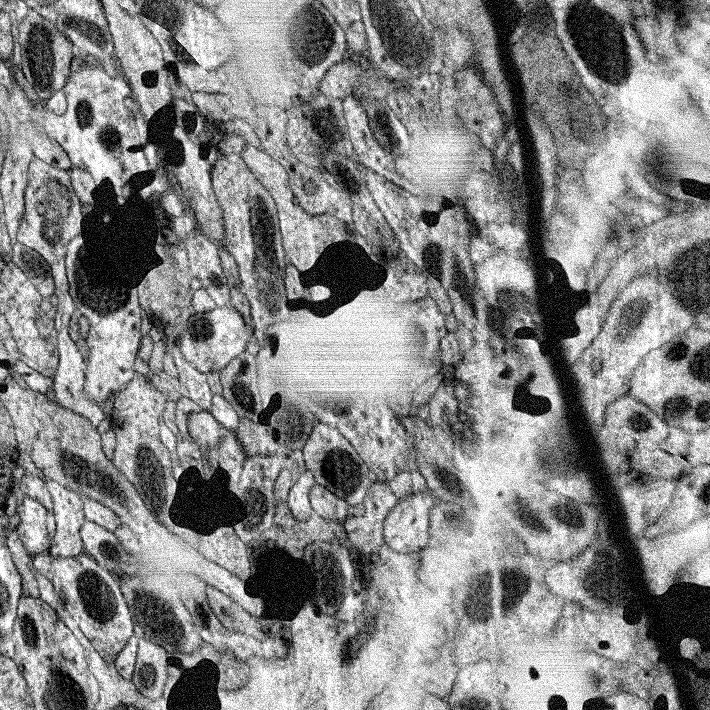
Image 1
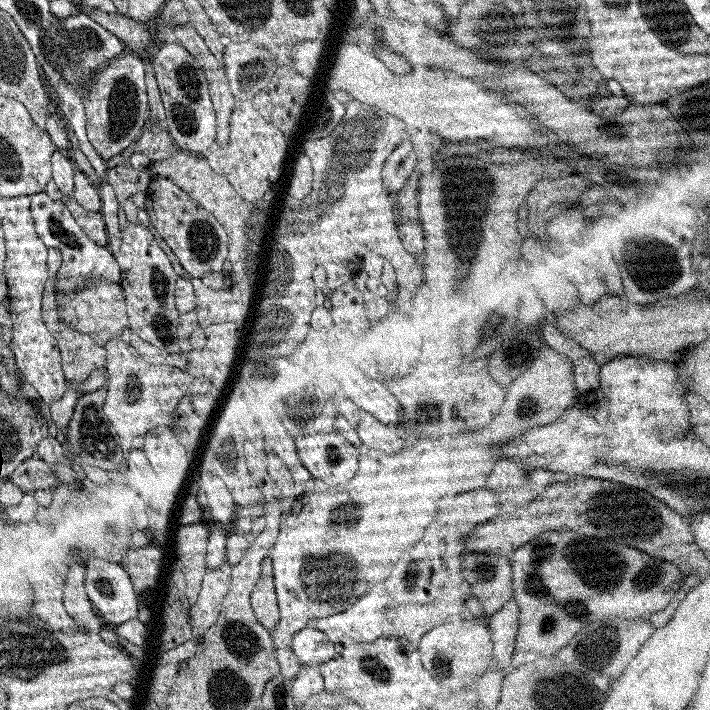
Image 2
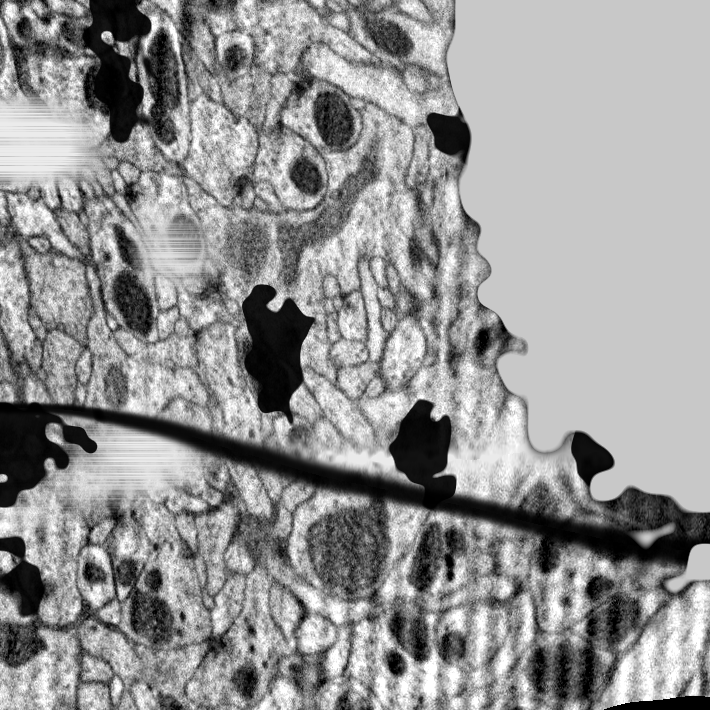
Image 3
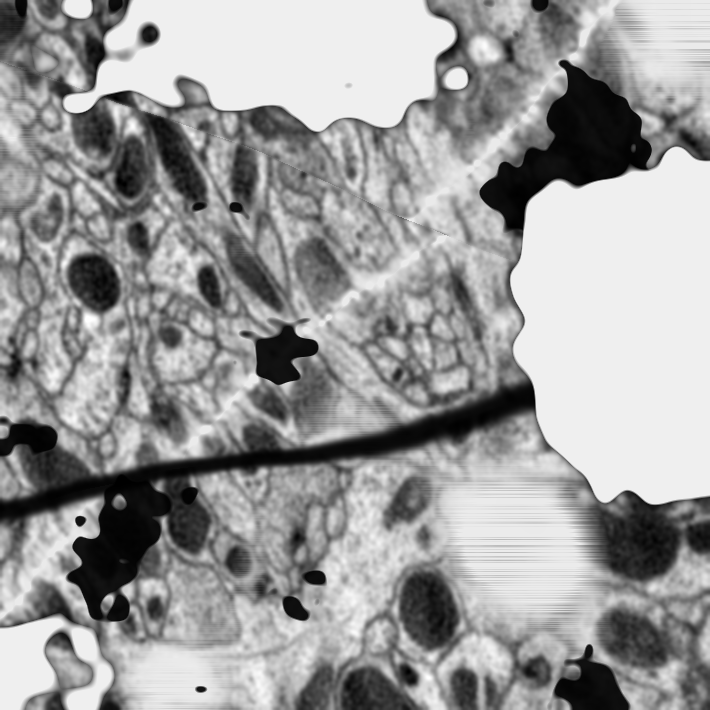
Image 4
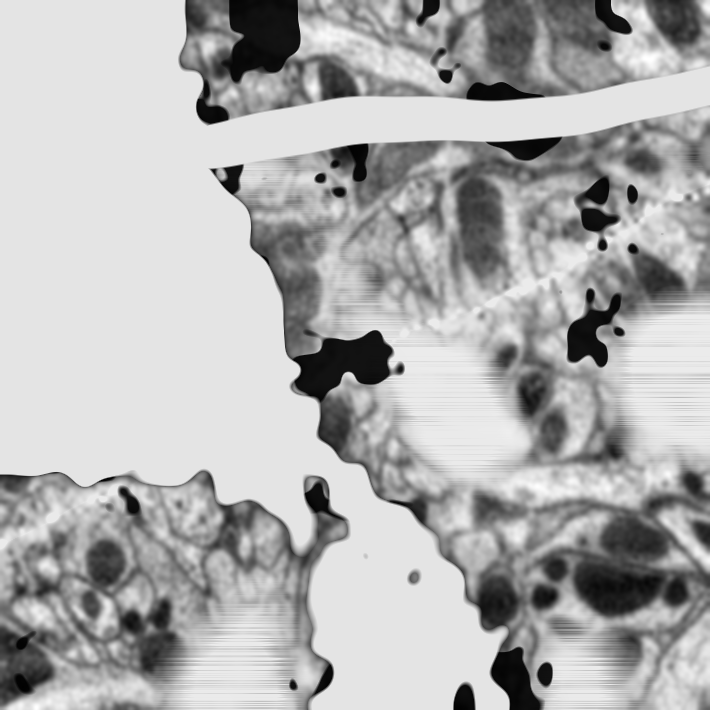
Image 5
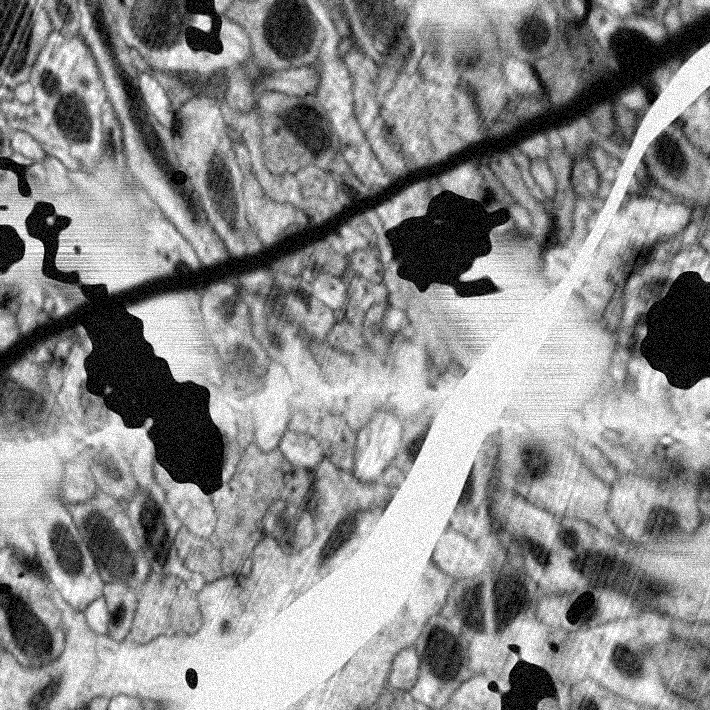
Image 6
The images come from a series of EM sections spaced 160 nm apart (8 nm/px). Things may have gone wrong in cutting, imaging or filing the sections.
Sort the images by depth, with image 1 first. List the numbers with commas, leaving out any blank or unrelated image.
1, 6, 4, 5, 2, 3

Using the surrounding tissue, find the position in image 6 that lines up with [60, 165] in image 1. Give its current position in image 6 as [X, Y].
[31, 150]

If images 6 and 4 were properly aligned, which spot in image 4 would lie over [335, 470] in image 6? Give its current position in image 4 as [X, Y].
[371, 471]

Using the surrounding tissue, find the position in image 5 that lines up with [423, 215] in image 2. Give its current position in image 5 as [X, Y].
[438, 225]

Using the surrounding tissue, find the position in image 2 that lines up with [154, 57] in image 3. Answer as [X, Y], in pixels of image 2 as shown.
[177, 57]

